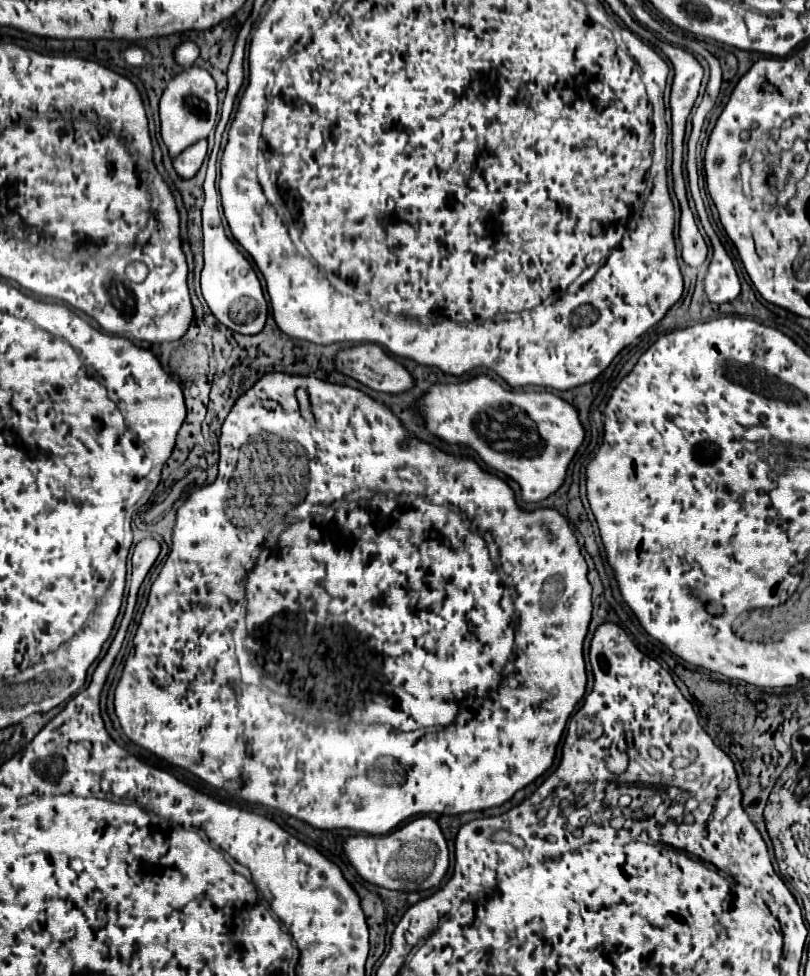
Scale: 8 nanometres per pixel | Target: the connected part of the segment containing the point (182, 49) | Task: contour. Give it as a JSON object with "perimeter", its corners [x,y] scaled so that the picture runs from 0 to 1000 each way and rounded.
{"perimeter":[[[230,41],[230,43],[225,43],[222,47],[217,47],[217,51],[215,51],[215,61],[217,61],[220,68],[232,70],[232,68],[237,68],[237,66],[242,64],[244,55],[247,55],[244,47],[242,47],[237,41]]]}

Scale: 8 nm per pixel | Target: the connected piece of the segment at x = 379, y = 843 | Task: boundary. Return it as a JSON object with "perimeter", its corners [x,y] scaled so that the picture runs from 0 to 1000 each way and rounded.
{"perimeter":[[[531,836],[511,838],[491,846],[484,855],[474,855],[474,857],[452,857],[452,855],[430,857],[422,863],[422,869],[432,885],[452,904],[491,914],[531,912],[546,904],[556,887],[551,857],[543,844]]]}

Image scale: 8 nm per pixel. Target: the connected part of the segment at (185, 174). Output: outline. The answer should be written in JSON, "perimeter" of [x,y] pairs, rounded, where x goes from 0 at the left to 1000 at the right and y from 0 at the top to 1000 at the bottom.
{"perimeter":[[[249,143],[249,145],[242,145],[235,152],[230,152],[220,162],[215,162],[215,174],[220,176],[222,182],[235,184],[247,174],[252,160],[254,160],[254,145]]]}

